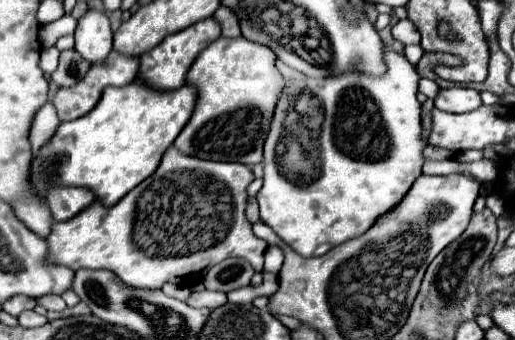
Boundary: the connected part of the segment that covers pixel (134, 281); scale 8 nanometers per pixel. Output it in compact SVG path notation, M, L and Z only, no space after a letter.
M169 147L157 167L157 171L131 189L117 205L103 207L97 201L75 215L75 219L53 223L47 235L47 261L77 269L109 269L129 287L161 289L165 283L185 283L199 281L205 271L227 257L241 257L249 261L255 271L263 271L263 253L267 243L253 235L251 223L245 219L247 207L247 185L253 181L253 173L247 165L227 163L227 161L205 161L197 157L187 157L175 147Z

